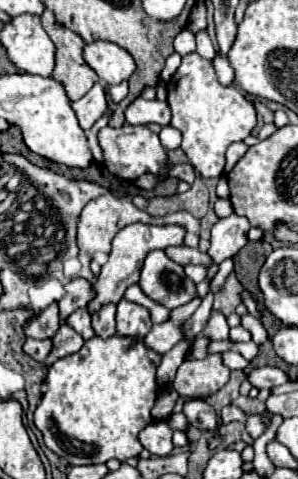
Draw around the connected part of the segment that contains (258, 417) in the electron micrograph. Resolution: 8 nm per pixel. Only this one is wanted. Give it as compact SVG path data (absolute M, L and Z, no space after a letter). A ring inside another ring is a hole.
M253 414L248 417L246 430L254 440L260 437L266 429L267 426L261 414Z

